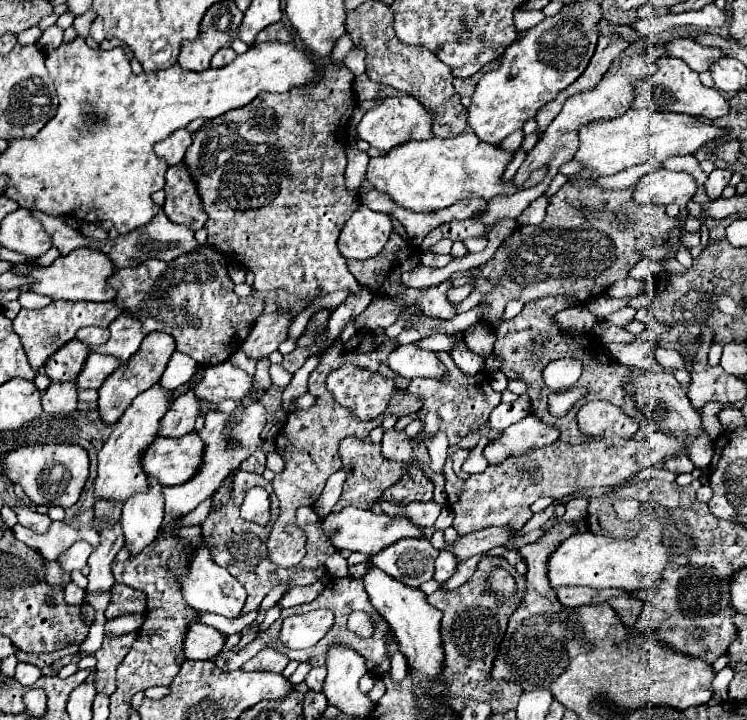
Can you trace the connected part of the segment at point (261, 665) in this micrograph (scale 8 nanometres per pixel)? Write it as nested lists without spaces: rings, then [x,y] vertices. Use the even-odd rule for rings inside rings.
[[[265,646],[255,658],[251,658],[251,660],[243,666],[243,670],[247,670],[247,672],[263,670],[263,672],[279,672],[279,674],[281,674],[287,664],[289,664],[289,658],[287,658],[285,654],[281,654],[281,652],[275,650],[275,648]]]

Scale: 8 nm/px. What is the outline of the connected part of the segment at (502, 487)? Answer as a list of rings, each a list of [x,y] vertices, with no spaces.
[[[587,402],[577,412],[577,424],[579,432],[583,436],[595,436],[595,442],[583,442],[583,444],[565,444],[555,442],[551,446],[539,448],[545,450],[543,454],[533,456],[509,456],[499,464],[487,466],[485,472],[473,474],[469,480],[459,480],[451,470],[451,456],[458,449],[470,449],[475,447],[481,437],[487,437],[489,442],[499,438],[499,430],[491,430],[489,422],[483,424],[477,432],[468,434],[456,445],[448,449],[448,458],[445,462],[445,490],[447,490],[447,504],[455,514],[453,528],[459,534],[469,534],[487,526],[509,526],[519,530],[527,524],[531,518],[529,506],[541,498],[549,496],[553,500],[563,500],[567,496],[573,496],[577,490],[593,488],[593,486],[619,486],[637,472],[663,464],[665,458],[677,456],[685,450],[689,442],[681,442],[667,434],[667,430],[657,430],[651,440],[633,440],[629,430],[625,430],[625,414],[617,410],[617,406],[609,406],[609,402]]]

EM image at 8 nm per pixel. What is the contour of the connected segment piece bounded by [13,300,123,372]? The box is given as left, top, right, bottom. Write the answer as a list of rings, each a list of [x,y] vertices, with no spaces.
[[[53,302],[41,310],[21,310],[17,314],[17,318],[13,320],[13,330],[17,332],[17,336],[21,338],[23,350],[27,354],[29,366],[39,372],[47,360],[69,340],[75,338],[77,330],[83,326],[99,326],[99,328],[107,328],[119,314],[123,312],[121,306],[117,306],[115,302]]]

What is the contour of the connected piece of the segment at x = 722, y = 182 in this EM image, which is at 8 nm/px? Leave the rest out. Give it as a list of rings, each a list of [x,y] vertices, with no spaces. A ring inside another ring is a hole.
[[[715,168],[713,172],[711,172],[711,176],[709,176],[709,180],[705,182],[705,190],[707,190],[707,194],[711,196],[711,200],[717,200],[719,196],[721,196],[721,192],[723,192],[723,188],[729,184],[729,180],[731,180],[731,170],[719,170],[719,168]]]

